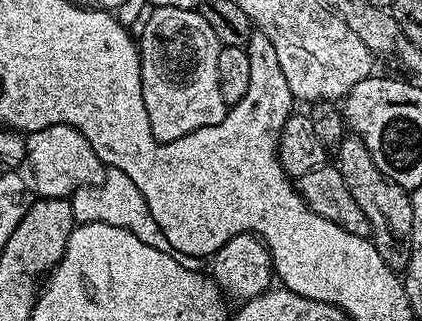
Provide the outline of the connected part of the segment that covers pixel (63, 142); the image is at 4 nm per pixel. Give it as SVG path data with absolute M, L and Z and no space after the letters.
M54 124L52 127L27 134L24 150L35 192L50 199L66 199L83 185L101 182L106 170L86 137L71 125Z

